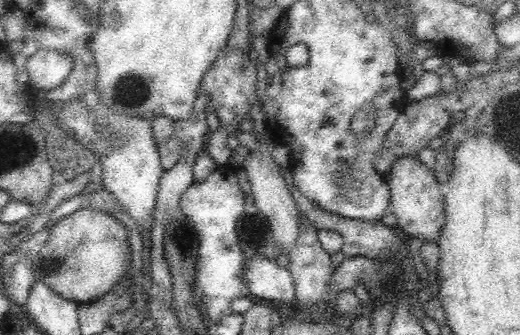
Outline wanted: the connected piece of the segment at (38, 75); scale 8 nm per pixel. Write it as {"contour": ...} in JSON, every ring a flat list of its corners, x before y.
{"contour":[[38,48,35,54,27,57,28,86,30,86,31,90,41,92,55,89,55,87,59,87,59,85,66,81,73,65,73,59,69,59,64,53,56,49]]}

